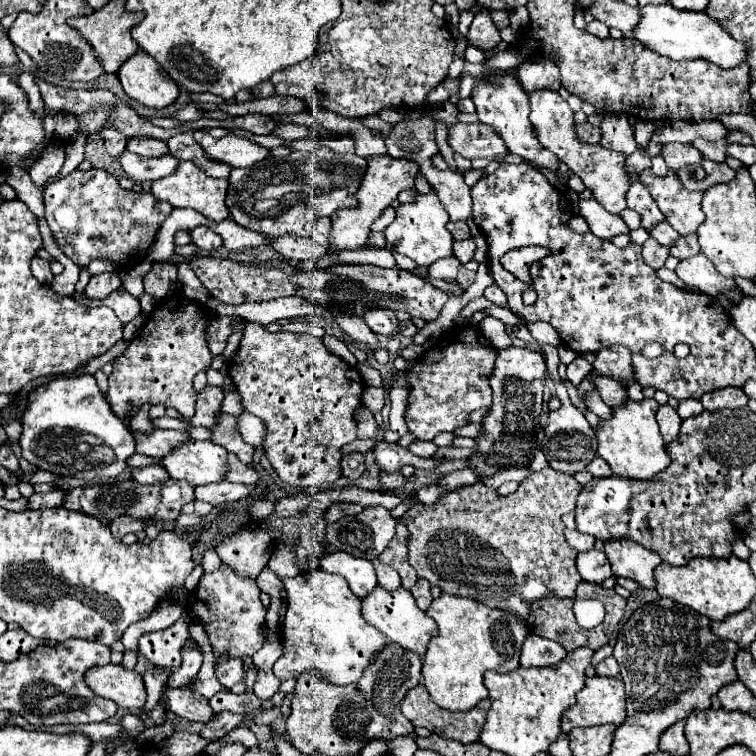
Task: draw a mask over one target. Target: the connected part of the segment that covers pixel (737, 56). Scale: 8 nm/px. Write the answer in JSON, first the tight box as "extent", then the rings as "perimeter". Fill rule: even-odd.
{"extent":[630,4,746,68],"perimeter":[[[670,4],[660,6],[638,6],[640,10],[640,24],[634,26],[630,38],[638,40],[648,50],[668,56],[672,60],[694,60],[704,58],[716,66],[732,68],[746,60],[746,46],[736,42],[716,20],[708,18],[706,12],[686,12],[676,10]]]}

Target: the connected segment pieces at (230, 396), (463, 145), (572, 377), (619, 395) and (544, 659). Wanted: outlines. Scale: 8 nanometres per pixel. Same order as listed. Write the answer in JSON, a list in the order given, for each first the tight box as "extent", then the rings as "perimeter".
[{"extent":[222,390,244,416],"perimeter":[[[234,390],[234,392],[226,392],[226,394],[224,394],[222,410],[224,410],[224,412],[228,412],[228,414],[232,414],[232,416],[238,416],[238,414],[244,410],[244,408],[240,406],[240,396],[236,394],[236,390]]]},{"extent":[448,122,504,158],"perimeter":[[[480,122],[476,124],[460,124],[448,128],[448,144],[450,148],[464,156],[464,158],[496,158],[498,154],[504,154],[504,142],[500,142],[500,136]]]},{"extent":[566,356,592,386],"perimeter":[[[578,356],[576,360],[572,360],[572,362],[566,366],[566,376],[568,376],[568,380],[570,380],[574,386],[578,386],[578,384],[590,374],[590,370],[592,370],[592,364],[586,362],[584,356]]]},{"extent":[592,376,626,406],"perimeter":[[[594,376],[592,384],[596,386],[600,398],[608,404],[608,406],[620,406],[620,402],[624,402],[626,390],[620,386],[620,382],[616,382],[614,378],[608,376]]]},{"extent":[520,634,566,668],"perimeter":[[[528,634],[522,652],[520,652],[520,666],[522,668],[542,668],[542,666],[552,666],[564,658],[566,650],[562,650],[560,644],[552,640],[544,640],[536,634]]]}]

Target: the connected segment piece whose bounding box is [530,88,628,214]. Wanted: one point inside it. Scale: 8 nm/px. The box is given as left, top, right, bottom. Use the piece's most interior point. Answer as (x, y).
(601, 170)

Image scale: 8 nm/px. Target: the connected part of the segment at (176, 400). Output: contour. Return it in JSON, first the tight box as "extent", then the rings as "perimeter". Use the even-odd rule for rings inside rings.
{"extent":[108,294,212,418],"perimeter":[[[180,294],[164,302],[164,310],[152,312],[142,332],[130,342],[128,350],[114,360],[108,404],[116,416],[126,418],[132,408],[138,408],[144,402],[175,408],[185,417],[194,414],[196,390],[192,380],[200,370],[208,370],[212,360],[206,344],[204,314],[206,312],[198,304],[188,302]]]}

